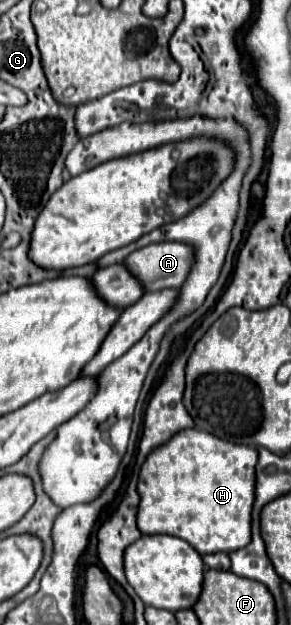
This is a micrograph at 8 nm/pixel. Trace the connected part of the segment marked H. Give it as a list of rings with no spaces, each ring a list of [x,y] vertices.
[[[187,429],[187,431],[179,431],[177,437],[171,437],[171,441],[167,441],[165,445],[161,445],[159,449],[151,451],[151,455],[147,457],[147,461],[143,463],[141,471],[139,471],[139,483],[137,483],[137,491],[141,495],[141,503],[139,503],[139,513],[137,513],[137,525],[141,529],[143,535],[175,535],[187,543],[191,543],[201,555],[209,555],[209,553],[231,553],[237,549],[243,549],[251,543],[251,511],[253,511],[253,503],[255,503],[255,465],[257,465],[259,453],[253,447],[247,445],[235,445],[235,443],[227,443],[207,431],[197,431],[197,429]]]

